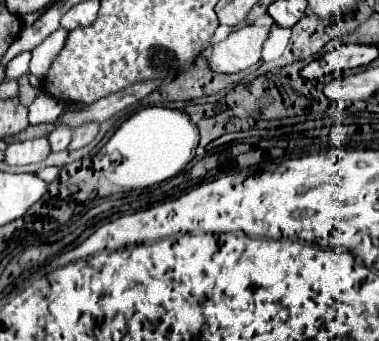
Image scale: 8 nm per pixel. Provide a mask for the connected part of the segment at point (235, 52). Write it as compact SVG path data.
M243 26L231 32L223 42L213 46L209 56L209 66L215 72L235 74L247 70L261 60L261 48L269 38L269 28L265 26Z

